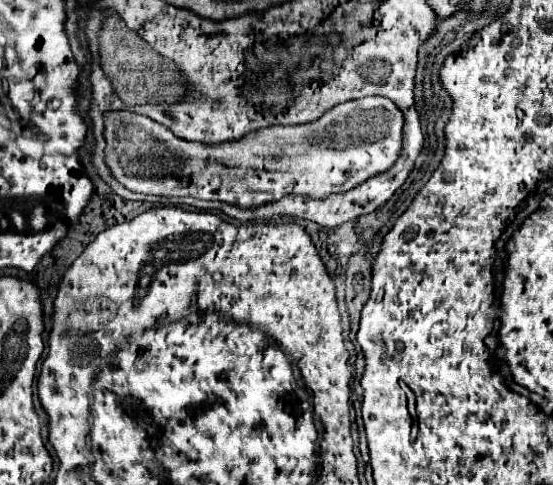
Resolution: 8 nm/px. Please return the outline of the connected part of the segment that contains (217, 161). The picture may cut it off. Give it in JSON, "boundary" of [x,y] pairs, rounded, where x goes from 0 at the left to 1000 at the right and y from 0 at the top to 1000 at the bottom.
{"boundary":[[[653,200],[602,221],[577,249],[548,262],[483,262],[461,278],[447,278],[447,287],[432,295],[400,295],[385,307],[367,295],[338,295],[316,282],[302,262],[241,229],[190,229],[186,254],[186,282],[193,295],[190,336],[204,365],[233,394],[298,406],[356,406],[367,414],[407,414],[436,431],[465,431],[519,402],[584,410],[627,398],[703,353],[725,324],[732,237],[700,200]]]}

